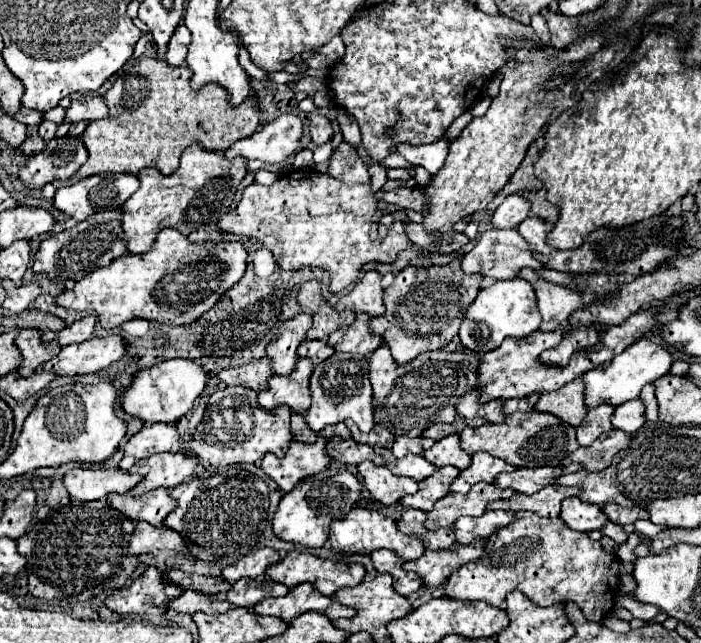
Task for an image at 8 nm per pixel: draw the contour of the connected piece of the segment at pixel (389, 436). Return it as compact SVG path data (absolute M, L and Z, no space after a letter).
M347 419L345 425L349 427L351 437L353 437L357 443L365 443L365 445L371 445L371 447L373 447L373 445L379 445L379 447L385 447L385 449L391 449L391 445L393 445L395 435L393 435L389 429L385 429L383 425L375 425L369 433L361 433L351 419Z

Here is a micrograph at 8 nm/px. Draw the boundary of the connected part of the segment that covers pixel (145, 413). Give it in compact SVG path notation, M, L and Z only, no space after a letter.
M169 359L151 367L143 367L135 373L131 385L125 389L121 397L121 409L141 419L143 423L175 423L183 417L201 395L207 383L207 373L189 359Z

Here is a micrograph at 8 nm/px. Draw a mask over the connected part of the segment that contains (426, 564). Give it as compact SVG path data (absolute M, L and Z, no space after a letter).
M473 541L471 545L453 545L443 551L425 551L417 561L403 563L405 571L413 571L421 577L423 585L435 587L443 585L449 575L469 561L477 561L483 555L483 541Z

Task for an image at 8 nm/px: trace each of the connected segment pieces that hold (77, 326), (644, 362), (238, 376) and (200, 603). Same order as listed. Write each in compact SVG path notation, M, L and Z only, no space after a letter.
M87 315L79 321L75 321L73 325L53 333L53 331L45 331L41 335L41 341L57 341L61 347L65 345L71 345L71 343L81 343L85 339L91 339L93 337L93 327L95 327L95 317Z
M639 339L631 347L627 347L623 353L615 355L609 363L595 367L581 377L585 383L585 405L589 409L603 403L617 407L625 401L637 399L641 393L641 387L663 377L669 371L669 367L671 367L671 355L663 345L657 345L649 339Z
M263 357L257 363L247 363L241 367L233 367L233 369L223 369L217 373L217 377L227 385L241 385L253 391L265 391L267 389L267 379L271 377L271 367L269 367L269 359Z
M183 591L177 599L169 601L169 609L177 613L187 613L187 615L193 615L197 611L203 611L207 615L221 615L231 607L233 605L229 601L215 601L209 595L203 595L197 591Z

